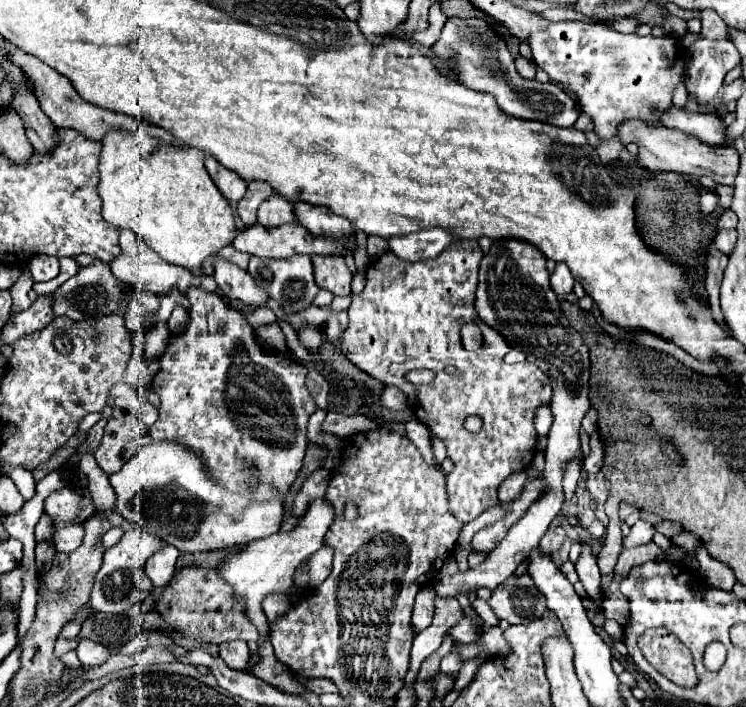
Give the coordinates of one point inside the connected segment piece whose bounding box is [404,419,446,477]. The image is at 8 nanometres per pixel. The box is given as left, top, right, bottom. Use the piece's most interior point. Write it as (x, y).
(419, 435)

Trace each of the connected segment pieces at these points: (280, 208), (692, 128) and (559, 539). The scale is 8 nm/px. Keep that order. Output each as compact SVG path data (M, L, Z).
M272 195L272 199L266 199L258 207L258 223L264 227L276 227L284 223L294 223L296 221L296 211L294 203L288 201L282 195Z
M674 105L664 113L662 123L670 129L678 129L710 145L726 145L726 125L716 113L696 113L688 109L676 109Z
M557 527L554 530L548 529L544 535L544 539L540 541L540 549L544 555L552 555L554 551L558 551L566 539L566 532L562 527Z

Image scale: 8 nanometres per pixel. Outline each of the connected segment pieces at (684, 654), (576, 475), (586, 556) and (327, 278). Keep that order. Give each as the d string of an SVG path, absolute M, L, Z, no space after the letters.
M650 629L638 639L644 657L670 681L682 687L694 687L698 677L688 647L666 629Z
M582 461L572 463L572 465L568 465L568 469L566 469L566 475L564 475L563 481L565 501L562 507L570 507L570 500L574 495L576 485L578 485L578 479L580 479L580 469L582 469Z
M582 547L582 555L576 563L576 571L578 571L578 577L580 577L586 593L590 595L590 599L600 605L604 601L602 591L600 591L600 571L598 571L596 557L592 555L590 547Z
M314 255L312 265L320 289L328 289L334 295L350 295L352 273L340 255Z

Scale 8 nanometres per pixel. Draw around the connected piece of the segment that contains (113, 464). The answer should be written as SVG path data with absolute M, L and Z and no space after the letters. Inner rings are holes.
M112 409L112 417L104 427L104 437L94 453L98 465L110 475L110 471L120 471L120 467L138 453L138 435L149 433L149 427L136 417L134 409Z

